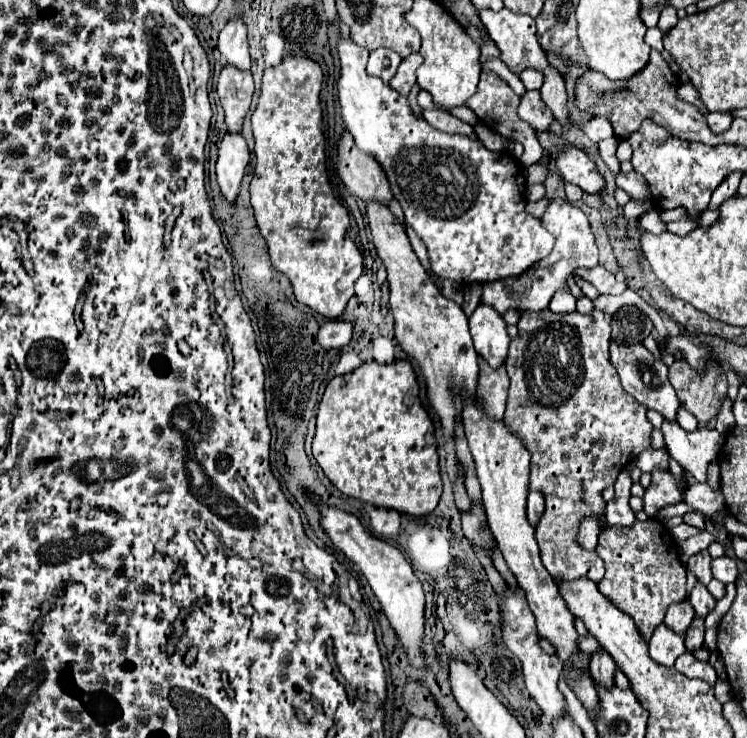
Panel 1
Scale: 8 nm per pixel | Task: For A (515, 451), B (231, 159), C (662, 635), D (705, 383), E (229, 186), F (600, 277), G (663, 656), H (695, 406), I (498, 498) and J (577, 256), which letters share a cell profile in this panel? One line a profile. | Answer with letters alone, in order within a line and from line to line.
A I
B E
C G
D H
F
J

